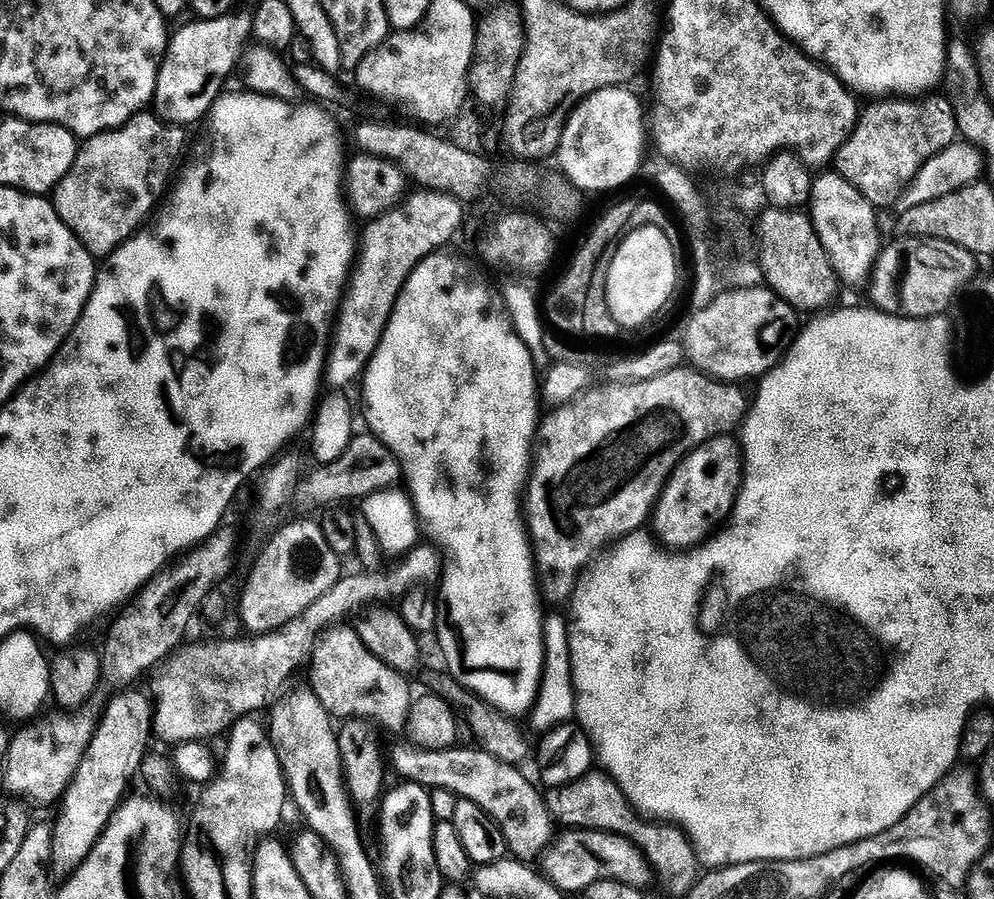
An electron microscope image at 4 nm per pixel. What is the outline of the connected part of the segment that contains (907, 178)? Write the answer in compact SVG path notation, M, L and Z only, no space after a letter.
M909 99L876 102L873 108L863 109L856 121L856 129L837 152L834 168L842 179L859 190L877 210L888 208L908 188L908 183L924 168L927 160L935 161L949 151L944 145L944 107L947 99L932 100L929 104L912 104Z

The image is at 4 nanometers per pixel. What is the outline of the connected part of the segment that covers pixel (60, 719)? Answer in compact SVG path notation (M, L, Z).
M101 688L97 689L89 698L85 706L75 711L61 713L55 719L46 718L25 725L17 735L11 737L8 745L8 753L4 757L6 768L4 770L4 784L7 790L14 796L22 796L30 802L38 804L54 805L63 797L66 789L72 782L83 760L87 748L91 743L95 732L100 725L106 711L108 699Z

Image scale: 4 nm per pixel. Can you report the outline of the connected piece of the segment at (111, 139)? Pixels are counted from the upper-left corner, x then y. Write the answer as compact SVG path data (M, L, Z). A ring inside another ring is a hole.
M156 114L148 115L133 116L127 126L89 139L74 167L56 187L56 212L97 258L111 256L149 223L157 207L156 196L169 191L185 159L185 129L164 123Z

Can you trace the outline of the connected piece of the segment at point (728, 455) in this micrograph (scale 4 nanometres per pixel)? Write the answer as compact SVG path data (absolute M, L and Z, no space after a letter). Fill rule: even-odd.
M721 434L707 440L701 448L693 448L689 452L668 481L654 509L655 531L662 540L664 538L663 543L674 550L687 550L703 544L729 523L745 480L746 465L741 441L732 434Z

